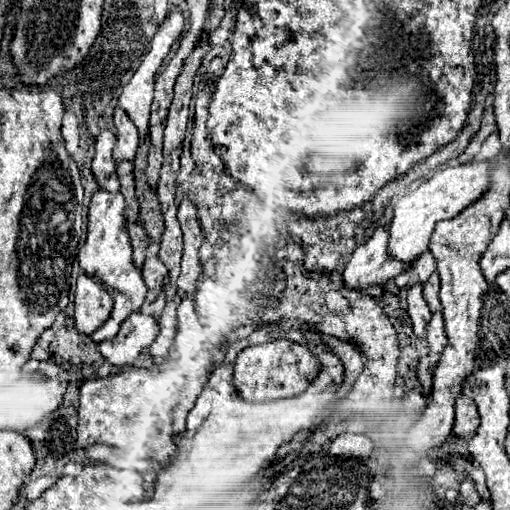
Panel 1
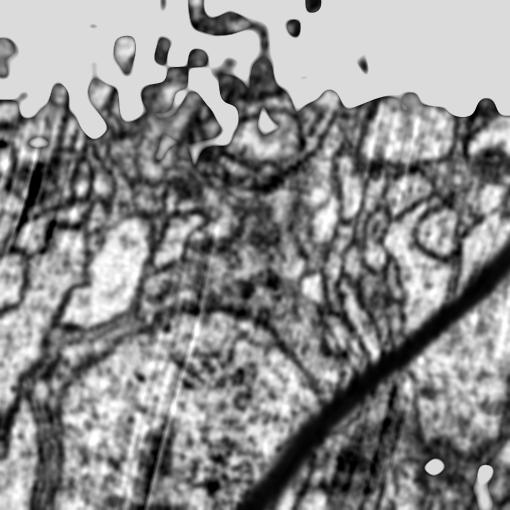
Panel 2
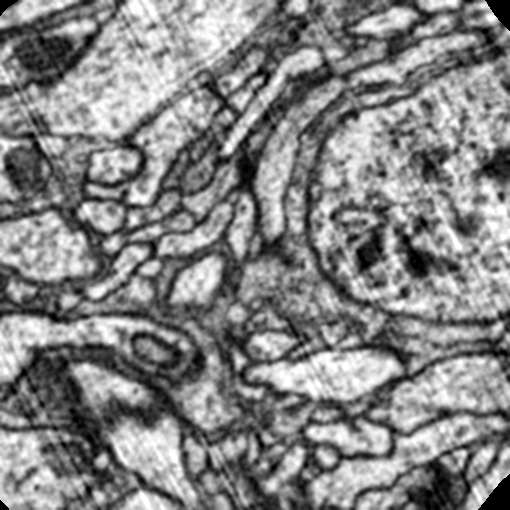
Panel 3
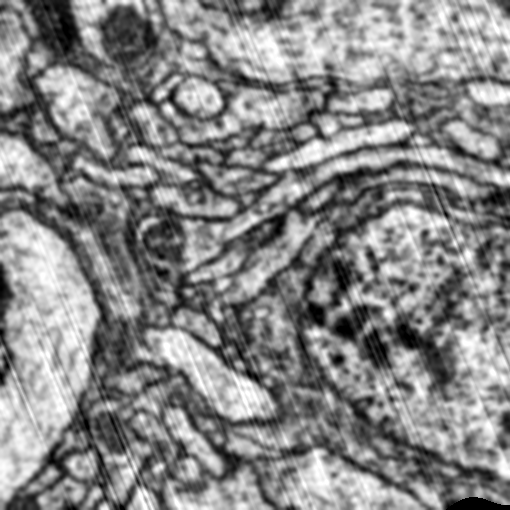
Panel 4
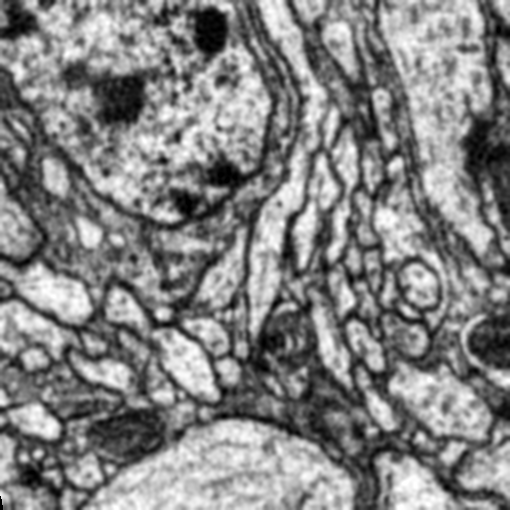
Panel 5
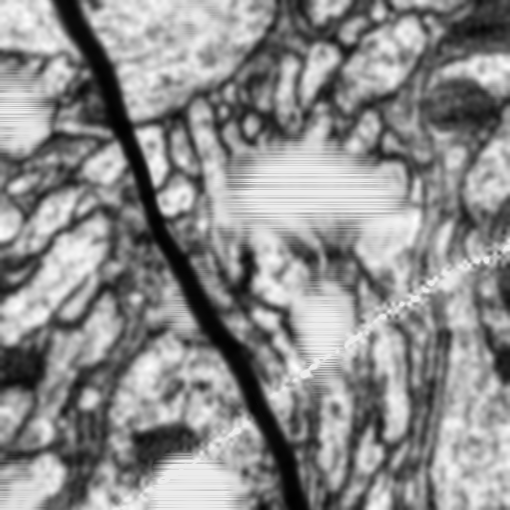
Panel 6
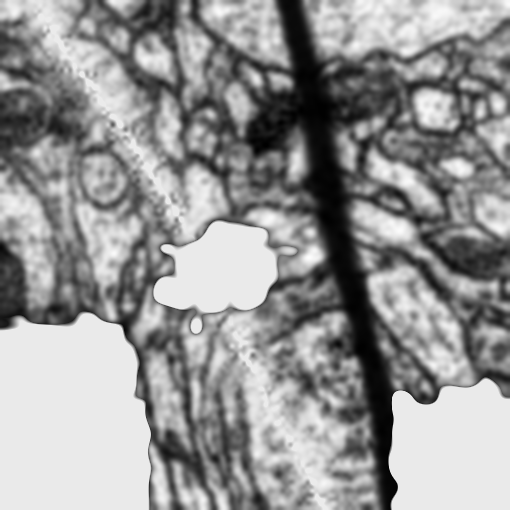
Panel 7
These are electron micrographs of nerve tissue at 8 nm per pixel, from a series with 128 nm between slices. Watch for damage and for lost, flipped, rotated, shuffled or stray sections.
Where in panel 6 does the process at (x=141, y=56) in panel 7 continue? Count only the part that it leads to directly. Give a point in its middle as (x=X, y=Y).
(x=323, y=58)

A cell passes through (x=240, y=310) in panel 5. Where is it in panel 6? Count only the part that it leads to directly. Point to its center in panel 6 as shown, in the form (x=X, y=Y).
(x=181, y=150)

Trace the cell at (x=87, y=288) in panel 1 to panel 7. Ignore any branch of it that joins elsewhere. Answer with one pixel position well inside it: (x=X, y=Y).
(x=101, y=179)

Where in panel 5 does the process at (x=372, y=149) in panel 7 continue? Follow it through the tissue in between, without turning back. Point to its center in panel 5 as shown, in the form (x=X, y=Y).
(x=16, y=324)

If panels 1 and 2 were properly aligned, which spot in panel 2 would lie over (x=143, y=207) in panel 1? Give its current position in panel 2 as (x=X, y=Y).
(x=383, y=332)

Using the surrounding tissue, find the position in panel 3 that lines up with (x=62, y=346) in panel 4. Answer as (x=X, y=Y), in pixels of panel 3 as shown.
(x=160, y=446)

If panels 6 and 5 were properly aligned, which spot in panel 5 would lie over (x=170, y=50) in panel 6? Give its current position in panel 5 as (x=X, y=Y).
(x=257, y=480)

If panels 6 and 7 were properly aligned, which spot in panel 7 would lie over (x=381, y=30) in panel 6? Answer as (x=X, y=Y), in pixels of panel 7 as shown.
(x=94, y=52)

